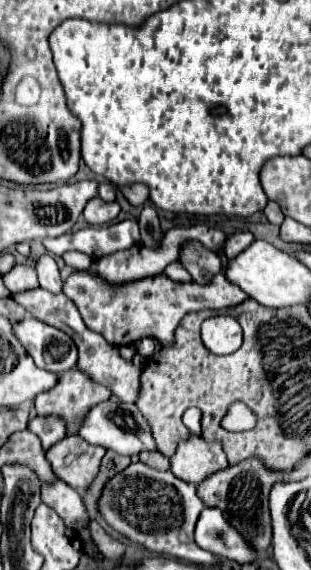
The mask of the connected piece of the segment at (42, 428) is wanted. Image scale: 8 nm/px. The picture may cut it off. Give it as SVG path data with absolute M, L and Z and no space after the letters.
M36 415L36 417L30 421L28 429L30 429L32 433L36 433L36 435L40 437L40 441L42 441L42 447L48 449L50 445L54 445L56 441L60 441L60 439L66 437L68 425L66 425L66 421L64 421L62 417L58 417L58 415Z

